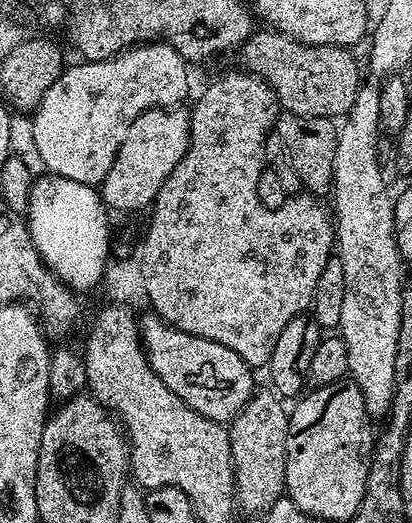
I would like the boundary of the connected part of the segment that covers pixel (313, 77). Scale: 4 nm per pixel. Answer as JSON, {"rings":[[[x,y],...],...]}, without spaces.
{"rings":[[[258,29],[242,44],[240,54],[241,66],[272,88],[283,112],[329,119],[345,116],[354,104],[360,86],[358,63],[345,47],[307,45],[283,31]]]}

